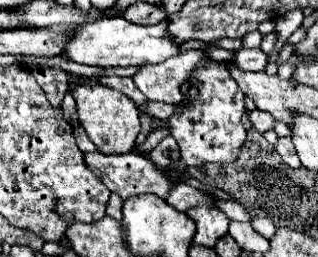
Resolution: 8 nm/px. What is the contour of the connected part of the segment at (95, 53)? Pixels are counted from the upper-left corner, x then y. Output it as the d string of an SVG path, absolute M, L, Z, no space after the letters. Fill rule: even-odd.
M105 16L95 22L87 22L83 26L77 26L71 34L71 38L65 42L63 56L67 56L73 62L89 64L89 66L143 66L143 64L159 64L171 56L177 54L179 44L171 40L167 34L167 20L151 26L141 26L127 22L123 16Z

